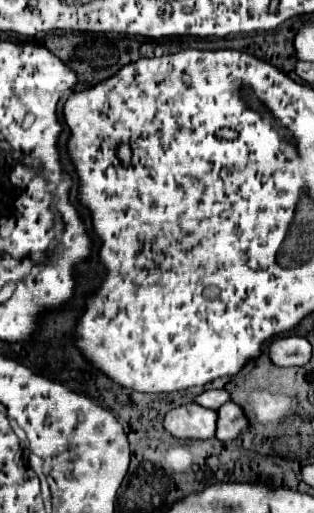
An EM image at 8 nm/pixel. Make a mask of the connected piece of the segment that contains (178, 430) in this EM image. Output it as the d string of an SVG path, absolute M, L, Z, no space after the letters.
M187 403L171 409L165 415L165 429L179 439L211 439L215 437L217 411L203 409L197 403Z

